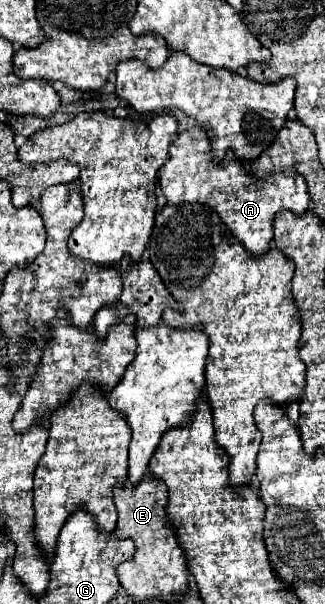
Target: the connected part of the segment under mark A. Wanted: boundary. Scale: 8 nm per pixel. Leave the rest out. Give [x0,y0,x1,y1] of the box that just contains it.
[159,126,309,256]

